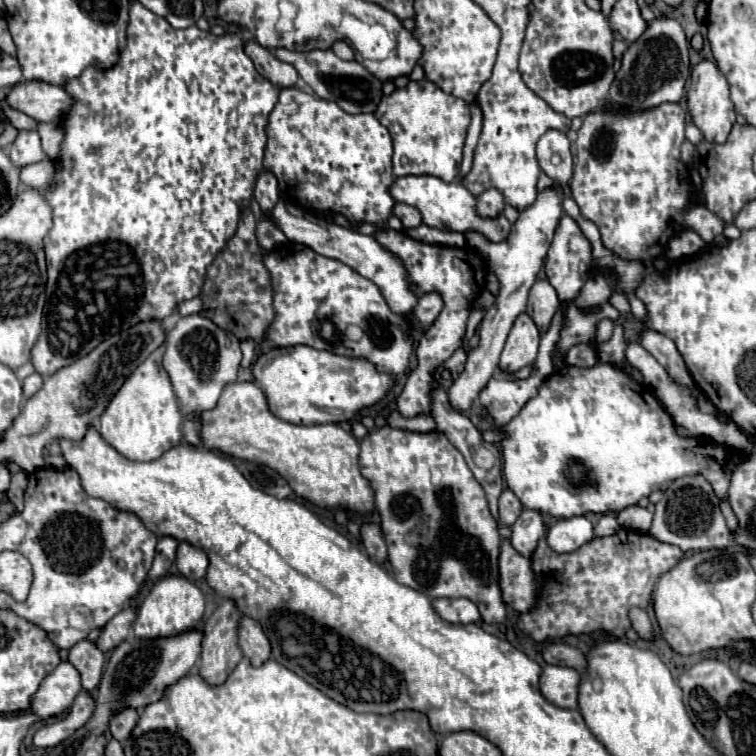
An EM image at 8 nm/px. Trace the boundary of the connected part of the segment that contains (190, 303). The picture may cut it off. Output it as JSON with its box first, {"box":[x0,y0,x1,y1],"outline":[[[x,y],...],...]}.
{"box":[178,298,202,316],"outline":[[[192,298],[192,300],[186,300],[186,302],[178,304],[178,314],[180,316],[198,314],[198,310],[202,310],[202,302],[198,302],[198,298]]]}

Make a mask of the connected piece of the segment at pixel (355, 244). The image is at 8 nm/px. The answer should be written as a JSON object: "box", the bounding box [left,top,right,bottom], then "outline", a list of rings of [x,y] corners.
{"box":[264,200,418,314],"outline":[[[280,200],[272,210],[264,212],[264,216],[268,220],[272,220],[286,234],[288,240],[310,246],[314,252],[326,254],[328,258],[338,258],[340,262],[358,270],[358,274],[362,274],[364,278],[370,278],[382,290],[382,296],[386,298],[388,306],[396,314],[408,314],[418,304],[418,296],[416,296],[412,284],[406,280],[406,268],[404,268],[402,260],[396,254],[392,254],[390,250],[386,250],[376,240],[376,236],[366,236],[366,234],[348,230],[332,220],[320,218],[320,216],[306,212],[294,204],[284,202],[284,200]]]}

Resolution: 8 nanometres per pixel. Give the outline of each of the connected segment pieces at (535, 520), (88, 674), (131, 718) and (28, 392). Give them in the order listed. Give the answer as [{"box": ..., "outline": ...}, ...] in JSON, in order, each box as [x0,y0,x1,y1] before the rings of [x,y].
[{"box":[510,510,548,558],"outline":[[[522,510],[518,520],[514,522],[512,534],[510,534],[510,542],[512,542],[514,550],[518,554],[530,558],[538,540],[546,534],[546,528],[548,526],[544,524],[542,516],[536,510]]]},{"box":[68,640,106,692],"outline":[[[80,640],[70,648],[68,660],[80,672],[82,687],[92,692],[100,683],[102,666],[106,660],[98,644],[90,640]]]},{"box":[110,710,138,742],"outline":[[[122,710],[118,716],[112,716],[110,720],[110,734],[118,740],[118,742],[124,742],[130,738],[132,734],[132,728],[136,726],[138,722],[138,712],[136,710]]]},{"box":[22,374,42,398],"outline":[[[32,374],[22,382],[22,390],[24,390],[24,398],[34,396],[38,390],[42,388],[42,376],[40,374]]]}]

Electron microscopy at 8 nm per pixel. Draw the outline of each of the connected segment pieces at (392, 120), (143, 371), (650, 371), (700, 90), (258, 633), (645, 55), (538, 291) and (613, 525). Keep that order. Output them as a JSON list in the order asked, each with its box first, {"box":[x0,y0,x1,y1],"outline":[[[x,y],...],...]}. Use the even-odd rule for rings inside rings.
[{"box":[376,80,470,182],"outline":[[[420,80],[408,82],[404,88],[396,88],[390,96],[384,96],[376,110],[378,120],[388,128],[394,144],[394,174],[400,176],[436,176],[444,182],[454,182],[460,172],[462,148],[466,130],[470,126],[470,110],[462,98],[442,92],[434,82]],[[400,158],[408,158],[408,166],[400,164]]]},{"box":[100,346,182,462],"outline":[[[166,346],[156,348],[124,382],[100,418],[100,436],[128,460],[150,462],[182,442],[182,410],[172,390],[170,378],[162,368]]]},{"box":[626,342,752,454],"outline":[[[632,342],[628,348],[626,348],[626,362],[634,368],[638,368],[644,376],[644,384],[650,386],[654,390],[654,394],[658,396],[658,400],[664,404],[664,408],[668,410],[668,414],[674,418],[674,422],[682,428],[686,428],[692,436],[700,436],[700,438],[708,438],[712,442],[722,442],[726,446],[734,446],[734,450],[742,450],[744,454],[752,452],[752,448],[748,448],[748,434],[738,428],[734,422],[728,422],[728,424],[722,424],[718,422],[712,414],[704,414],[700,412],[698,408],[698,398],[694,396],[696,388],[688,388],[688,386],[676,386],[674,380],[668,376],[668,372],[656,362],[656,358],[652,354],[646,354],[646,350],[642,350],[642,346],[638,346],[638,342]]]},{"box":[688,60,736,142],"outline":[[[702,60],[692,68],[692,84],[688,90],[688,110],[694,124],[702,130],[704,138],[710,142],[724,142],[736,122],[736,110],[730,100],[730,90],[724,74],[710,60]],[[704,62],[704,64],[702,64]]]},{"box":[238,616,270,666],"outline":[[[248,616],[240,618],[240,624],[238,624],[238,646],[240,646],[242,654],[254,666],[260,666],[262,662],[266,662],[270,658],[270,642],[262,634],[262,628],[258,626],[258,622],[254,622],[254,618],[248,618]]]},{"box":[608,18,690,110],"outline":[[[658,18],[648,24],[646,34],[632,42],[622,58],[622,68],[616,74],[614,86],[610,88],[608,102],[624,106],[628,110],[644,110],[662,102],[680,102],[686,80],[690,76],[688,42],[682,26],[670,18]]]},{"box":[526,280,560,334],"outline":[[[536,280],[532,290],[530,290],[526,314],[534,320],[540,334],[544,334],[550,328],[550,322],[558,310],[558,304],[560,302],[558,302],[556,290],[550,286],[550,282],[548,280]]]},{"box":[594,514,618,536],"outline":[[[604,514],[602,518],[600,518],[600,522],[596,524],[596,528],[594,528],[594,534],[598,536],[598,534],[614,534],[614,530],[618,530],[618,522],[616,522],[616,516],[614,514]]]}]

